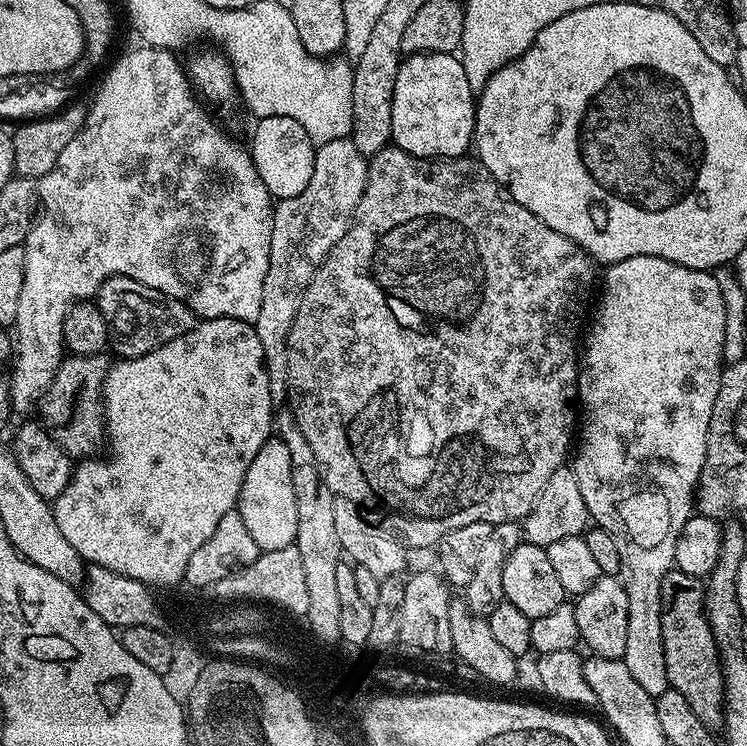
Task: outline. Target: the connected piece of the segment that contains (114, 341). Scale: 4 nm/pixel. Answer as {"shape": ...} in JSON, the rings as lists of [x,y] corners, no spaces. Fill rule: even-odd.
{"shape":[[[111,276],[94,297],[110,329],[110,348],[120,358],[150,354],[158,346],[186,334],[198,322],[196,313],[182,302],[146,286],[129,276]]]}

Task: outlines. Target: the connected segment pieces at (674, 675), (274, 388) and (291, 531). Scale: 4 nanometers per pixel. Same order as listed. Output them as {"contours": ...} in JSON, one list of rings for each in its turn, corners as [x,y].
{"contours":[[[[670,571],[666,574],[666,578],[660,587],[660,617],[662,618],[662,650],[666,654],[666,678],[668,679],[668,687],[678,690],[678,694],[682,694],[682,698],[686,698],[686,702],[690,702],[690,710],[694,710],[694,715],[703,722],[708,728],[716,730],[723,725],[724,722],[724,675],[722,674],[722,666],[720,665],[720,652],[716,648],[716,639],[708,625],[708,616],[704,613],[704,589],[705,585],[701,583],[697,577],[687,576],[678,571]]],[[[347,137],[319,145],[314,156],[313,174],[306,190],[279,201],[272,209],[270,266],[262,286],[262,310],[258,310],[258,318],[254,322],[258,342],[262,342],[270,398],[276,406],[283,405],[288,399],[288,335],[290,326],[294,326],[302,294],[330,250],[334,250],[346,234],[368,177],[369,161]]],[[[273,434],[258,450],[246,478],[242,478],[242,490],[238,494],[235,511],[242,514],[246,530],[258,542],[261,552],[282,550],[282,546],[296,543],[298,534],[298,506],[294,506],[294,482],[290,466],[290,450],[286,442]]]]}

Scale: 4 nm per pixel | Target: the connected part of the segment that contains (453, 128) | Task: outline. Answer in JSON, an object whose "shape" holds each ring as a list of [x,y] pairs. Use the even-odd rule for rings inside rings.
{"shape":[[[419,52],[404,56],[394,78],[391,143],[423,160],[454,160],[465,155],[474,144],[477,99],[459,55]]]}

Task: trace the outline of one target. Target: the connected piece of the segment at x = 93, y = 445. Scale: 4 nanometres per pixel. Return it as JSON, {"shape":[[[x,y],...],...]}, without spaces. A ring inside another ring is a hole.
{"shape":[[[65,355],[50,386],[38,401],[39,423],[62,446],[67,456],[92,458],[105,447],[106,429],[104,426],[104,379],[108,376],[110,360],[107,355],[73,356]]]}

